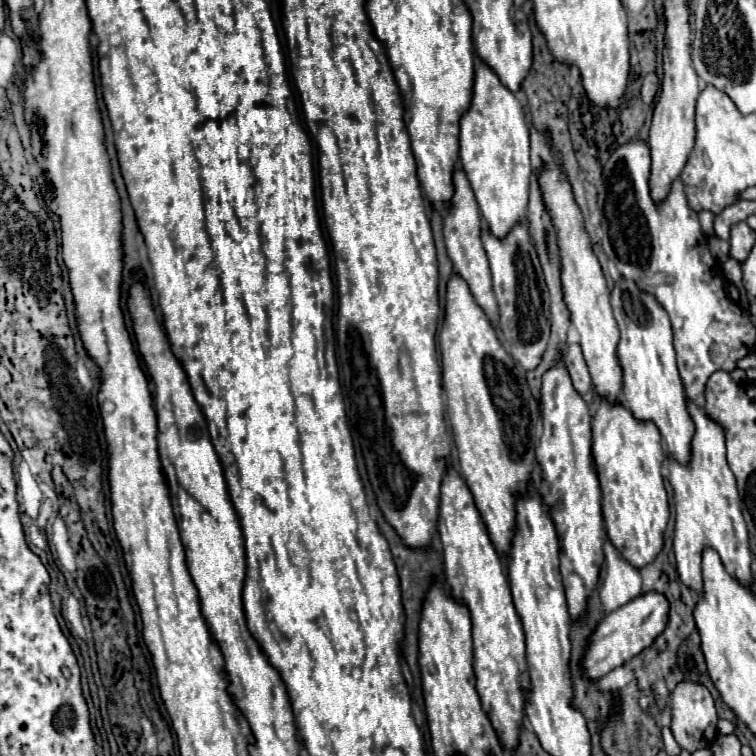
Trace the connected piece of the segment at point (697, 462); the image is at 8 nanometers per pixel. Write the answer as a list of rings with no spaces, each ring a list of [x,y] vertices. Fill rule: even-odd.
[[[688,401],[688,411],[696,425],[696,435],[692,439],[692,461],[690,465],[680,465],[670,459],[670,483],[674,487],[676,501],[676,529],[674,529],[674,553],[676,569],[680,581],[702,593],[702,551],[712,547],[726,567],[726,571],[738,579],[744,587],[752,587],[752,551],[748,543],[746,523],[740,511],[740,497],[736,489],[734,473],[726,463],[724,431],[708,415],[704,415],[692,401]]]

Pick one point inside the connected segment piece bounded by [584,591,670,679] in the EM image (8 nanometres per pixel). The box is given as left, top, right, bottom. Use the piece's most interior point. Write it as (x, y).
(623, 633)

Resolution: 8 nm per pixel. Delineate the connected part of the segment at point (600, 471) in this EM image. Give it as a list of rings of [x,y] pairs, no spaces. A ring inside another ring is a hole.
[[[602,399],[592,421],[592,469],[602,489],[602,513],[606,521],[606,533],[618,553],[636,569],[652,563],[662,549],[662,537],[668,524],[668,495],[662,481],[660,465],[666,459],[662,435],[650,421],[638,421],[622,405],[610,405]]]

